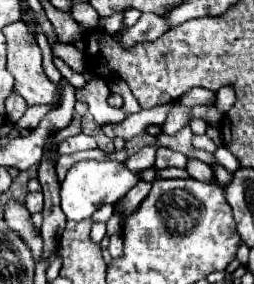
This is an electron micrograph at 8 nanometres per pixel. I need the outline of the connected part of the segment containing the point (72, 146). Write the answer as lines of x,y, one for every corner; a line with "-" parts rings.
78,133
78,135
68,137
66,141
62,141
60,147
58,147
58,153
60,153
60,155
70,155
70,153
76,153
76,151
96,149
96,147
98,147
98,143
96,143
92,137
84,135
84,133

